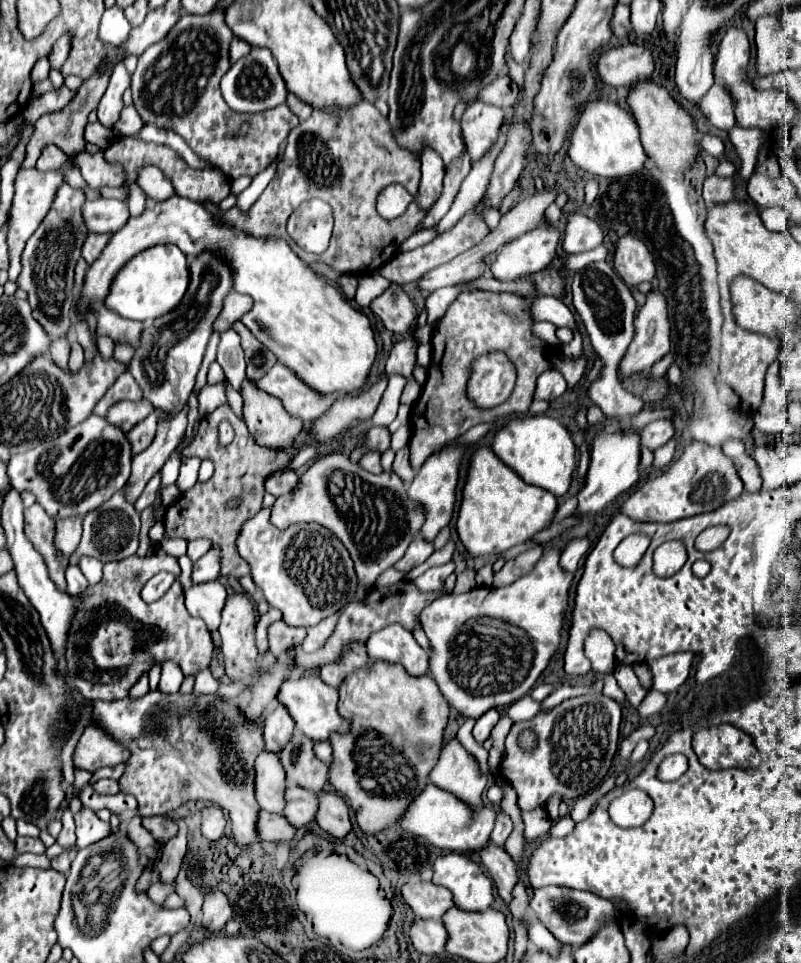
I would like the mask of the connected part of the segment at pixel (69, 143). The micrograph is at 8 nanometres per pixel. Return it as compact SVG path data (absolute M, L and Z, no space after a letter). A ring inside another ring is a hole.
M110 67L104 71L104 73L98 73L96 77L90 77L84 81L84 85L78 89L76 93L76 99L64 107L64 111L58 111L58 113L48 113L48 115L42 115L36 123L34 123L34 131L32 131L32 137L26 145L26 159L22 163L22 167L34 167L34 161L38 159L40 151L44 149L44 145L56 145L60 147L66 155L72 155L74 151L76 153L82 153L84 151L84 127L86 127L86 117L88 113L98 105L98 97L96 101L88 101L88 95L96 95L98 91L104 95L104 89L108 85L108 79L110 79ZM88 105L88 107L84 107ZM78 121L78 123L76 123ZM76 147L76 149L72 149Z

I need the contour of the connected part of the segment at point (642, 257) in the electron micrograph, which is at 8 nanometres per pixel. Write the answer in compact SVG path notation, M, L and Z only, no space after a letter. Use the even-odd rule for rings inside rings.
M624 235L616 241L614 269L630 287L636 287L642 281L652 281L656 275L650 251L640 239L632 235Z

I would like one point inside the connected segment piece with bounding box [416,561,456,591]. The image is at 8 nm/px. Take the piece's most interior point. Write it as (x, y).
(433, 579)

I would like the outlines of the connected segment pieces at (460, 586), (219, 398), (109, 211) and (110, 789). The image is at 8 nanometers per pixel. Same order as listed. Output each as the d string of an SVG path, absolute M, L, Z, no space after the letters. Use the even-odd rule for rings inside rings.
M466 569L457 575L456 585L453 592L456 594L466 593L475 588L475 586L475 571Z
M218 383L218 385L204 385L202 391L198 395L198 412L200 417L209 415L220 405L226 403L226 383Z
M94 199L82 207L82 219L88 231L94 233L116 233L128 221L128 207L118 199Z
M100 779L92 785L98 793L120 793L120 783L116 779Z

